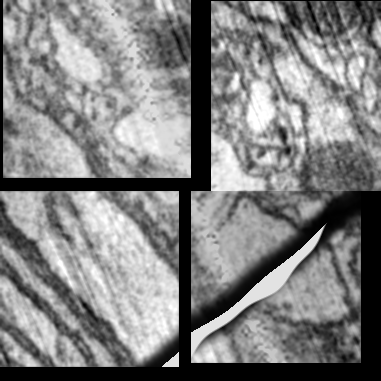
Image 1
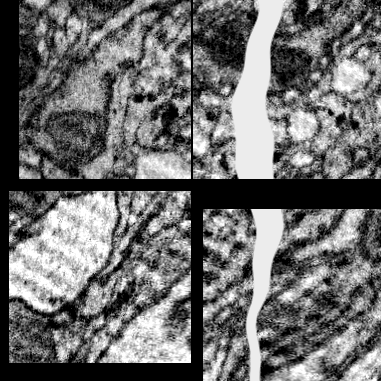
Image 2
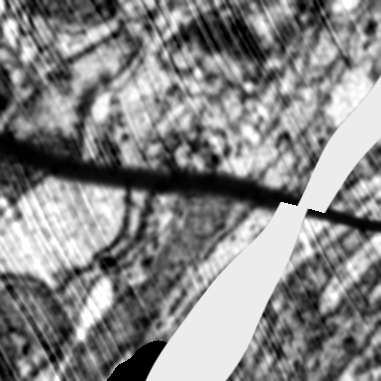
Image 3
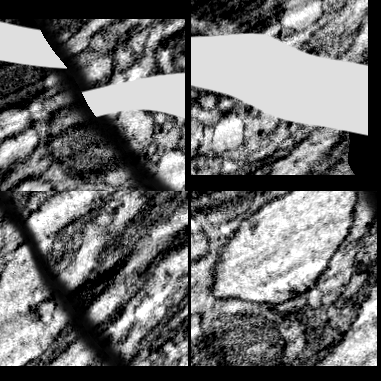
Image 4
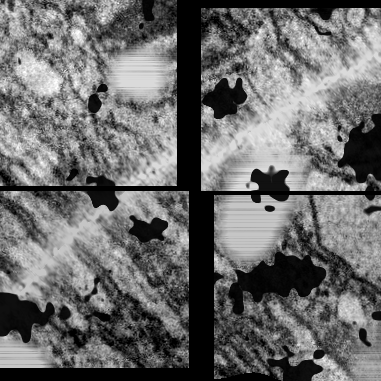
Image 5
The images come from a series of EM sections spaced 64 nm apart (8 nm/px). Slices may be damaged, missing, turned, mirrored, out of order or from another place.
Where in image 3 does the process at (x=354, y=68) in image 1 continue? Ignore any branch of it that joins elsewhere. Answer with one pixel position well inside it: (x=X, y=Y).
(x=44, y=34)

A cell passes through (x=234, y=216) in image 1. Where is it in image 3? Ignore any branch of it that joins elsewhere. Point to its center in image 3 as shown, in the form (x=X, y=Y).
(x=57, y=222)

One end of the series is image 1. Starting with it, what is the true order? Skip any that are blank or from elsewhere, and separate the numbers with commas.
1, 4, 2, 5, 3

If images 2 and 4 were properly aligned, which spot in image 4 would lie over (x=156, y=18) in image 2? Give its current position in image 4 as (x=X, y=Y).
(x=118, y=31)

